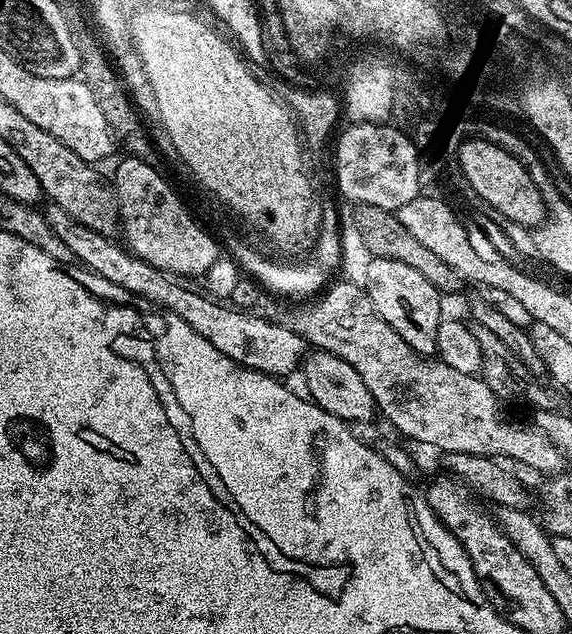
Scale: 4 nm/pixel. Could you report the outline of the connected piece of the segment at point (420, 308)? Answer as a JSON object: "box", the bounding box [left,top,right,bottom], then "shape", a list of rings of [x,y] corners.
{"box":[362,258,442,355],"shape":[[[369,258],[364,267],[362,286],[370,297],[374,309],[420,355],[436,355],[436,337],[442,318],[440,300],[442,295],[417,269],[410,268],[402,261]]]}

